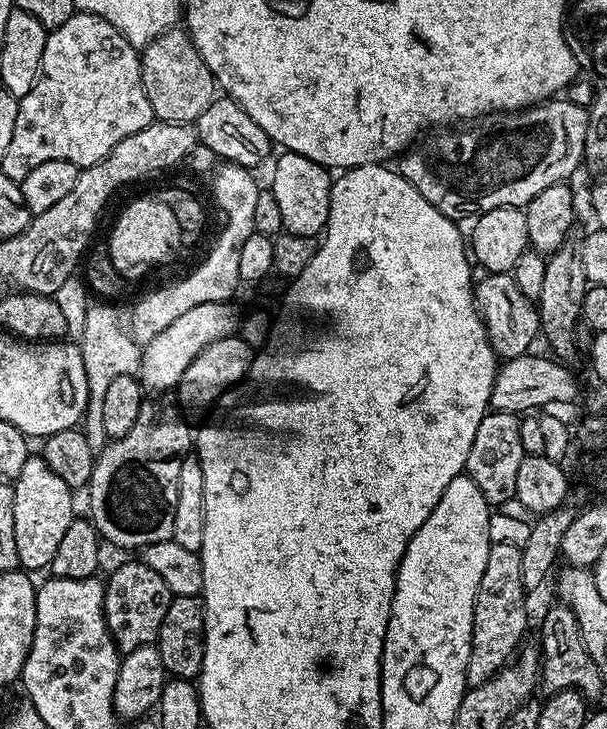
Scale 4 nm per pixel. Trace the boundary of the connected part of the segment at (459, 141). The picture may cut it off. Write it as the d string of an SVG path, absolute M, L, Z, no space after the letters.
M564 99L545 100L543 104L532 104L518 112L492 112L459 130L429 131L399 157L398 171L422 198L426 198L426 202L430 202L430 206L434 206L434 210L457 222L463 221L463 216L475 218L499 208L524 208L534 194L542 194L546 186L565 183L572 178L568 176L575 174L576 167L585 163L588 110L583 103Z

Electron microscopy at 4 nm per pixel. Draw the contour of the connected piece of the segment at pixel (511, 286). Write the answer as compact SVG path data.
M493 272L483 277L485 280L477 279L474 284L474 295L476 297L476 308L488 331L488 341L497 357L504 360L513 360L525 355L528 348L535 342L536 336L541 335L540 314L537 305L528 299L522 290L518 290L518 282L507 272Z

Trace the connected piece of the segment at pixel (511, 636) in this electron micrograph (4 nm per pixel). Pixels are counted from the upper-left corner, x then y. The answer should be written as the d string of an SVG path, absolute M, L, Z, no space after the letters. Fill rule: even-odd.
M493 543L488 550L486 570L474 602L472 623L472 649L468 659L467 687L476 688L494 678L525 643L524 631L528 628L528 604L524 601L526 589L522 582L521 545ZM524 640L524 641L523 641Z

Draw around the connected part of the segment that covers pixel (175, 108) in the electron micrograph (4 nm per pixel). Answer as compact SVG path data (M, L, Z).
M179 27L163 32L154 42L150 42L140 52L140 69L142 70L142 86L146 90L146 98L150 98L152 114L156 120L165 120L171 124L191 124L200 117L202 110L210 106L210 102L217 99L218 85L210 74L206 62L202 62L202 54L192 44L187 31Z

